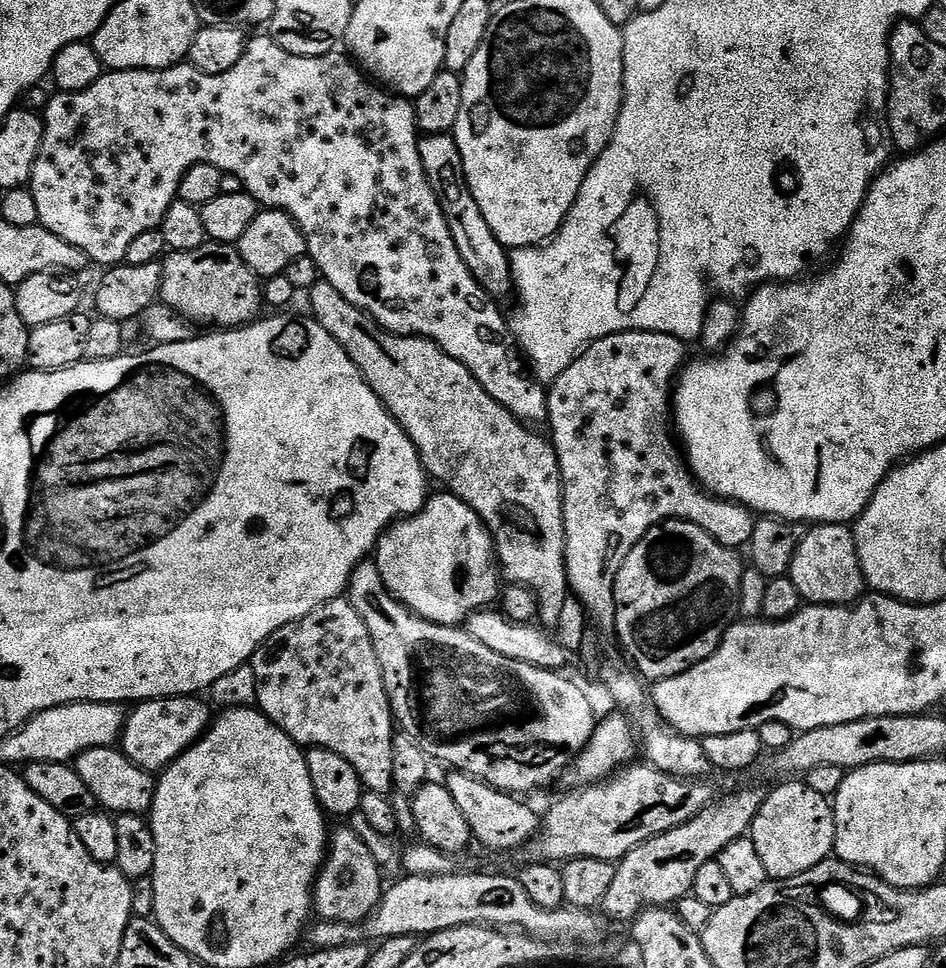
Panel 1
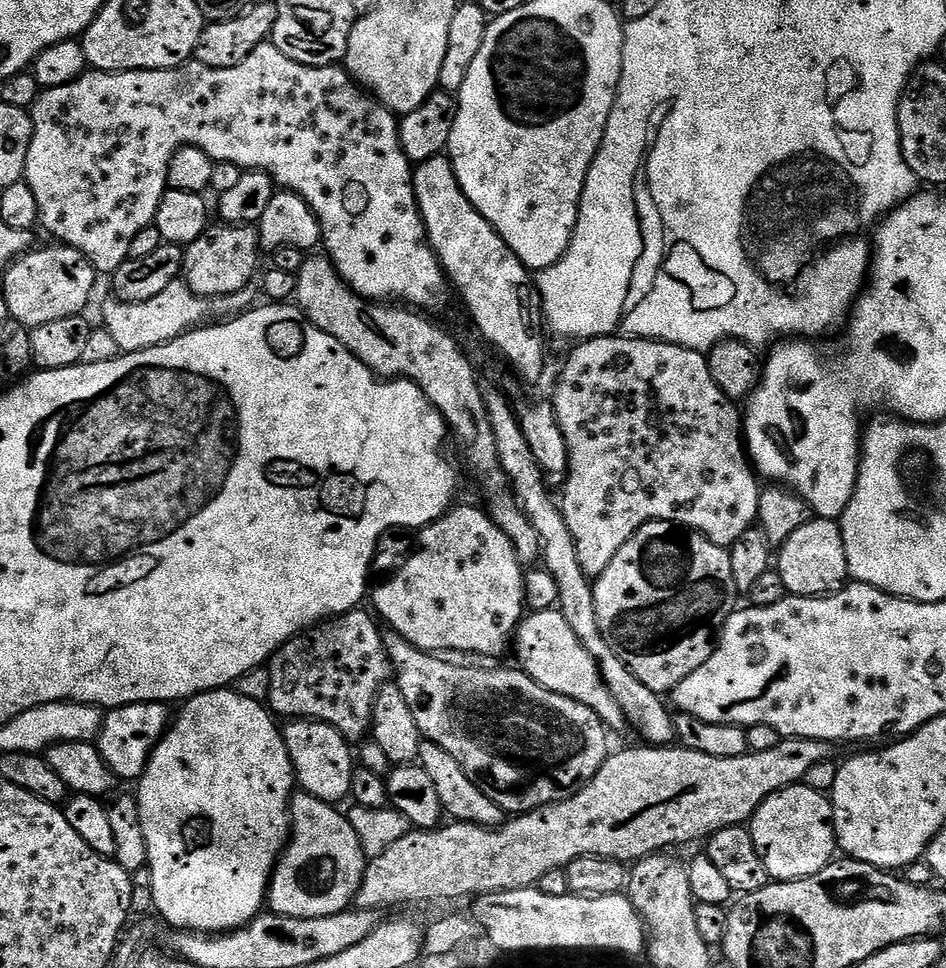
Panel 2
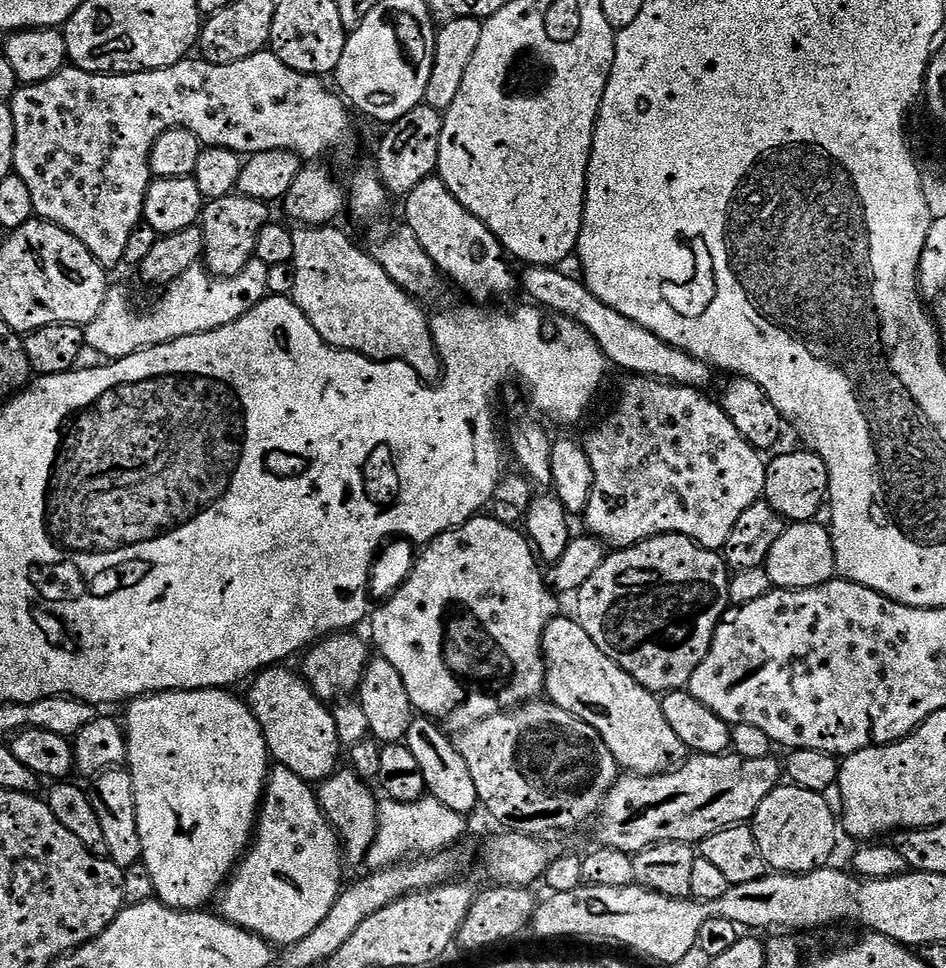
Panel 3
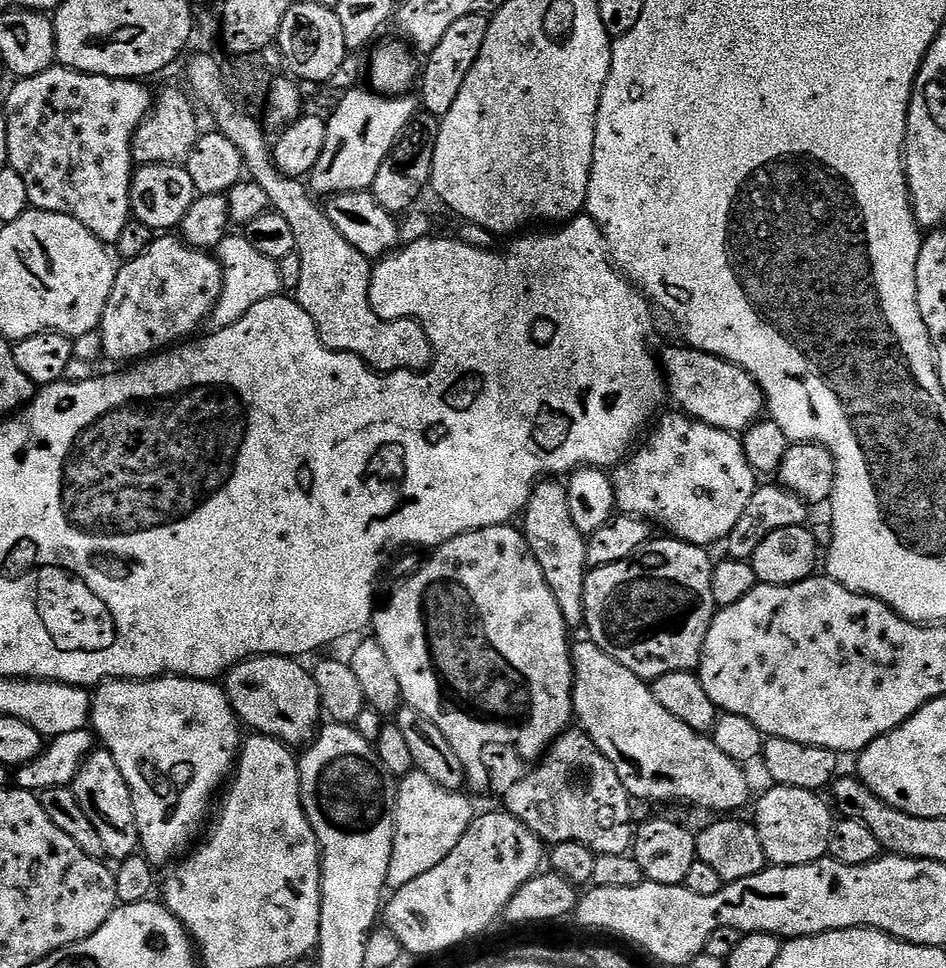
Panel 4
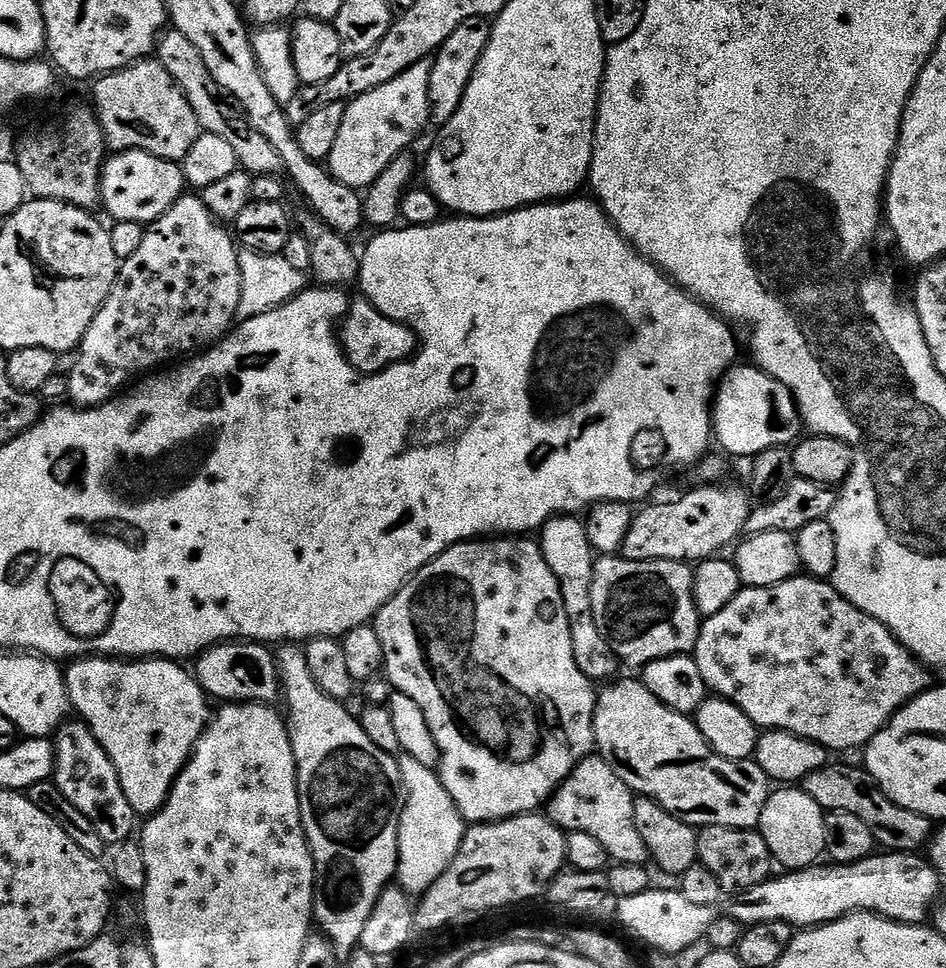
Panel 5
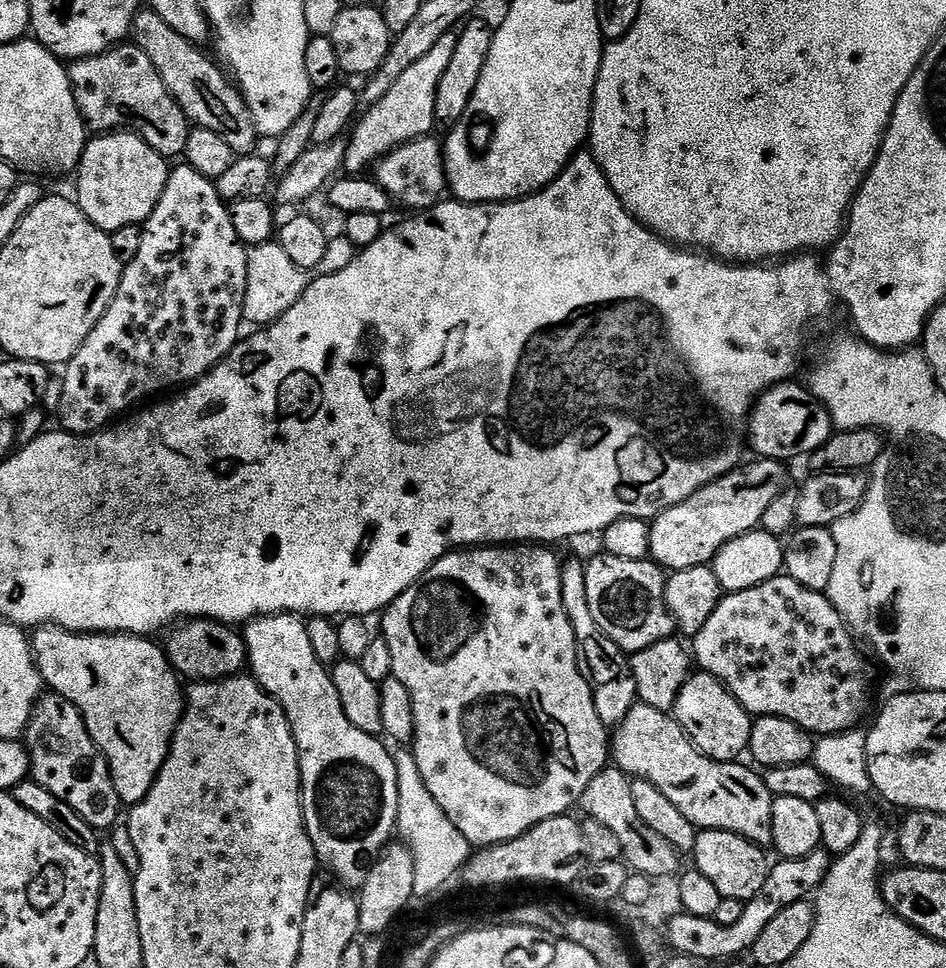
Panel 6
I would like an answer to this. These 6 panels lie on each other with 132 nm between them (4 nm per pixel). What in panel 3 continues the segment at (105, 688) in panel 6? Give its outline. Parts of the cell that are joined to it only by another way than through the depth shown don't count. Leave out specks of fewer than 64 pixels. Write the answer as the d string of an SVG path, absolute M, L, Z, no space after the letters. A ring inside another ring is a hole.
M203 688L202 690L194 690L193 692L153 692L151 696L137 696L135 700L127 705L128 713L122 716L122 724L126 729L126 735L128 737L128 759L126 761L126 768L127 771L131 772L132 781L134 782L134 802L138 810L138 838L142 838L142 863L152 875L155 899L159 900L161 904L165 904L168 908L176 908L179 912L194 912L203 909L205 906L208 906L208 903L212 899L214 899L213 901L217 899L218 893L225 887L226 881L231 877L237 863L243 860L245 852L248 851L250 845L253 843L256 821L259 817L260 805L264 798L264 789L268 786L270 757L268 755L268 747L266 746L266 738L262 734L262 726L258 726L258 718L252 712L250 705L241 699L241 697L239 700L234 693L235 691L222 688Z

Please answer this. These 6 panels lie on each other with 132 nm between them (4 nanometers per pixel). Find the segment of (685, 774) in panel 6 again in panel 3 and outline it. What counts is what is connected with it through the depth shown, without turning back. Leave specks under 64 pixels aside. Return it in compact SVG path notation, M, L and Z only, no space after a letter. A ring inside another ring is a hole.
M557 615L546 626L542 638L547 699L574 714L574 718L582 718L582 722L594 726L625 773L661 776L680 767L690 753L666 723L657 693L642 687L618 662L606 658L594 646L594 638L582 630L579 620L568 616Z

